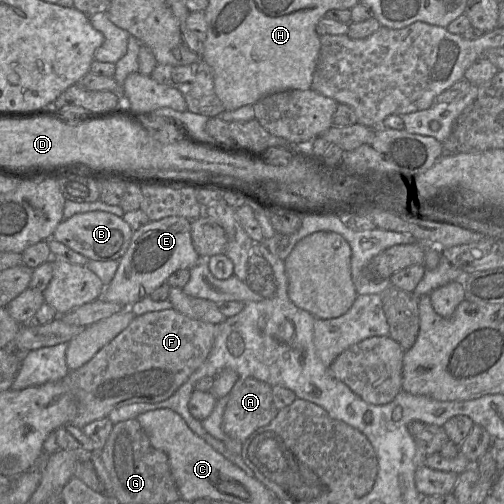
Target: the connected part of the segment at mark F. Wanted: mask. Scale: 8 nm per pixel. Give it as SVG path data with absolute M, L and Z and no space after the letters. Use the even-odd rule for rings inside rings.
M173 308L136 316L87 363L62 379L76 399L78 411L71 425L82 429L117 408L134 403L158 403L168 399L207 359L215 340L215 325L189 318Z

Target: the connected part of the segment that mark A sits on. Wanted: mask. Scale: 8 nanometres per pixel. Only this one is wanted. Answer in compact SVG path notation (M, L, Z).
M239 378L228 394L223 414L223 430L243 443L277 415L272 386L255 378Z

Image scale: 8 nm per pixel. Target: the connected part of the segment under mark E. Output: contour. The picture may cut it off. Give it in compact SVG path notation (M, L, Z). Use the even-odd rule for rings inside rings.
M168 216L150 221L133 231L125 254L119 259L119 266L101 298L129 307L149 296L157 287L165 283L177 270L191 269L200 256L193 247L190 234L190 220L180 216Z

